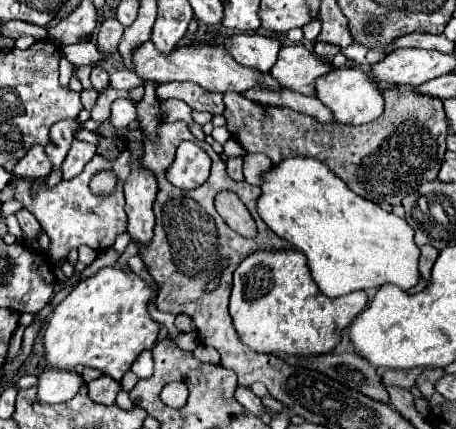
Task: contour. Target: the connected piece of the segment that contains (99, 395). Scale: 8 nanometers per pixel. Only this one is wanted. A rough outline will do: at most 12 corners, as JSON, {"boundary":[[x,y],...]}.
{"boundary":[[110,376],[90,382],[90,398],[104,406],[114,404],[120,382]]}

